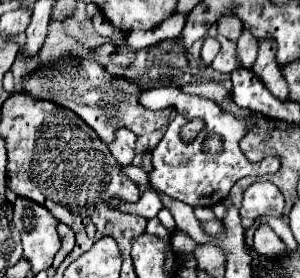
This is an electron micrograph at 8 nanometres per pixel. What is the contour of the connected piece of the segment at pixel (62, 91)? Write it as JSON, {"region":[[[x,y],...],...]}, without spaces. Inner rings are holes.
{"region":[[[61,57],[55,63],[43,65],[37,71],[23,77],[23,89],[33,99],[43,99],[71,109],[79,115],[105,143],[115,141],[117,129],[131,129],[135,135],[145,135],[155,131],[157,117],[165,117],[163,111],[149,111],[139,103],[143,89],[125,77],[113,77],[95,59],[81,57]]]}

